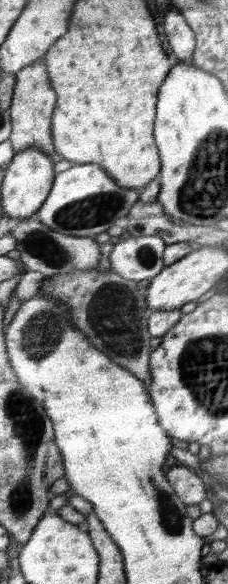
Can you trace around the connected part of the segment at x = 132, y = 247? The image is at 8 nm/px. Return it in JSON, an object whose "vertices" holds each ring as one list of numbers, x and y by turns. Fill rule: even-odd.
{"vertices":[[159,235,121,239,110,253,110,270,127,280,150,280,166,267,162,261,165,247]]}

